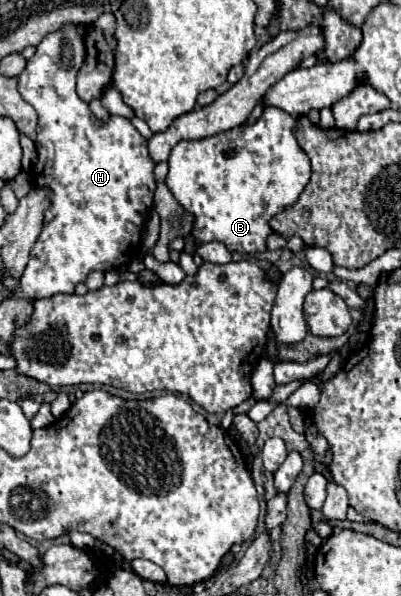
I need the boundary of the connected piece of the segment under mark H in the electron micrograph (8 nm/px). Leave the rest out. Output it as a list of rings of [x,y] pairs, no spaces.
[[[66,24],[56,32],[42,38],[36,54],[28,60],[24,72],[18,76],[20,96],[32,104],[38,112],[36,150],[38,164],[32,172],[34,186],[52,188],[50,208],[44,214],[44,228],[30,250],[30,260],[20,278],[24,298],[50,298],[54,294],[72,294],[78,282],[84,282],[88,272],[120,268],[128,264],[140,252],[142,228],[152,208],[154,196],[154,162],[148,158],[146,140],[132,126],[130,120],[110,116],[108,122],[100,122],[92,116],[86,102],[76,94],[76,72],[84,62],[84,42],[76,24]]]

